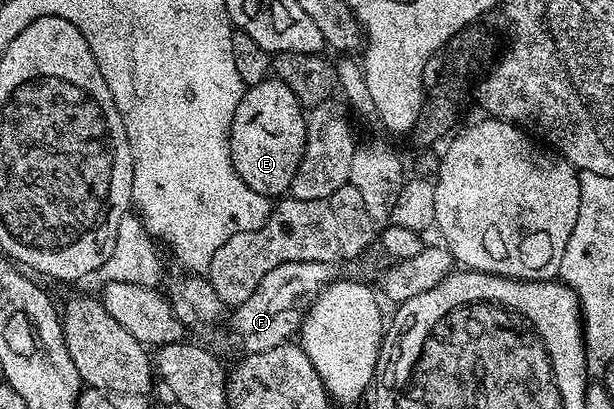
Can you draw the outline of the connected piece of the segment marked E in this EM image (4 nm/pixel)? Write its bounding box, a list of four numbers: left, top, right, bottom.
[230,78,306,198]

